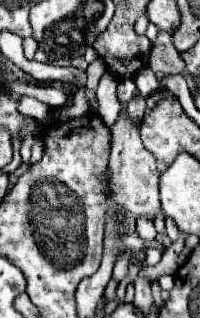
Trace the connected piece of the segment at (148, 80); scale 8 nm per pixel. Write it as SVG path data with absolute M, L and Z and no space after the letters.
M144 66L138 72L138 76L135 78L135 84L145 97L159 89L159 81L155 73L148 66Z

